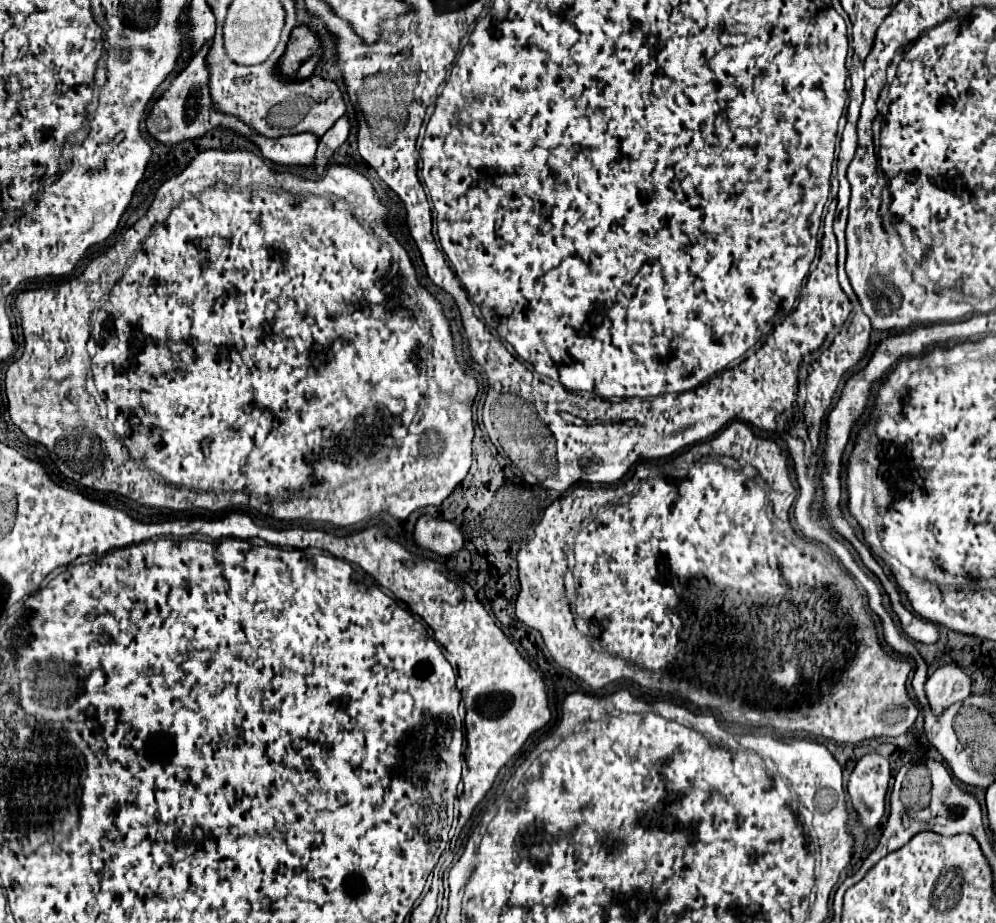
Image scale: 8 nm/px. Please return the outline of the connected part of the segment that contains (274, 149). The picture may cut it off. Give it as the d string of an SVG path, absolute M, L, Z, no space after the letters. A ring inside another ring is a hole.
M253 132L249 138L253 144L257 144L263 152L263 156L271 162L283 164L283 166L297 166L297 164L311 164L315 160L315 150L319 144L319 138L313 134L293 134L293 136L279 136L279 138L265 138L257 132Z

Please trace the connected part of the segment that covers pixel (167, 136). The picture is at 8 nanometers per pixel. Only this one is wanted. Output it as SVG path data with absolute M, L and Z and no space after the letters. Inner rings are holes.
M213 40L203 44L203 48L191 58L189 66L173 80L171 88L155 102L147 118L147 130L155 140L163 144L177 144L187 138L199 138L215 126L233 128L235 132L245 136L245 130L243 130L245 124L241 120L237 120L235 116L225 116L217 112L217 108L213 108L213 100L209 96L209 66L205 66L205 54L209 54L209 44L213 44Z

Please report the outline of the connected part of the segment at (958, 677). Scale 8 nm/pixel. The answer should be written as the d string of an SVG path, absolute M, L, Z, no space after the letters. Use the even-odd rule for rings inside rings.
M943 664L925 682L929 704L937 714L947 706L965 700L971 694L971 688L971 676L961 664Z

